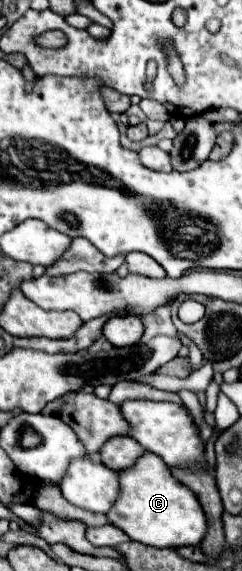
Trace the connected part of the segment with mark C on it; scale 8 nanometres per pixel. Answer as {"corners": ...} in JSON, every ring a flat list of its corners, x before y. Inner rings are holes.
{"corners":[[145,452,139,460,119,472,119,500,107,512,109,524,121,528,131,540,155,546,155,548,181,548,181,546,197,546,203,540,203,532,207,532,203,510,199,508,199,500,195,494,179,484,167,468,159,460,159,456,151,456]]}

